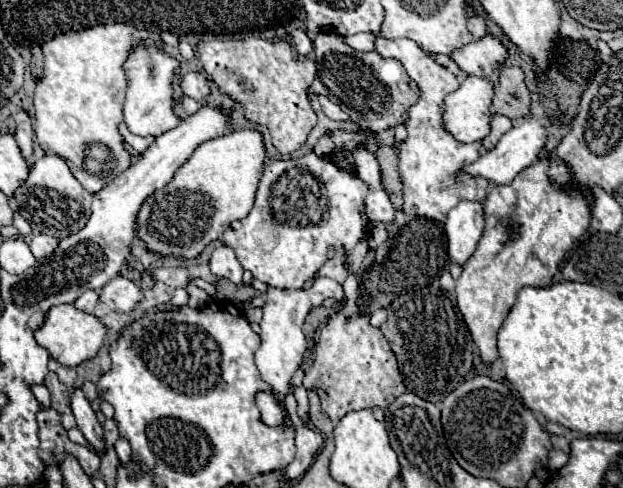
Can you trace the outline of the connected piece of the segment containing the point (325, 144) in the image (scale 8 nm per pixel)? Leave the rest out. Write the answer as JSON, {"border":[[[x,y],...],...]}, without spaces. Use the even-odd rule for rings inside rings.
{"border":[[[323,136],[316,143],[313,151],[319,157],[330,157],[335,153],[334,149],[336,149],[336,147],[333,142],[327,136]]]}

